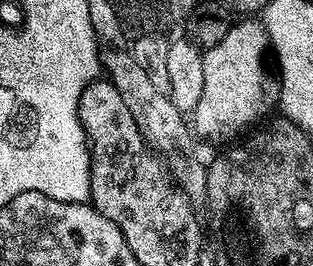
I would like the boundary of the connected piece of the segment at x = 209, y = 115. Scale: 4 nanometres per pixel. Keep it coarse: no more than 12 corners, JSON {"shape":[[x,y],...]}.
{"shape":[[231,24],[203,52],[190,123],[224,143],[280,101],[267,29]]}

